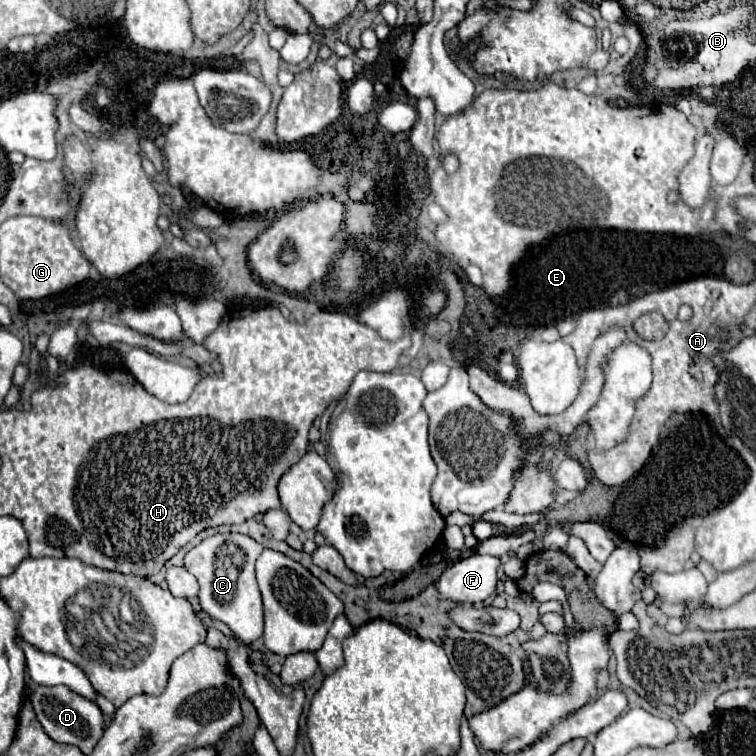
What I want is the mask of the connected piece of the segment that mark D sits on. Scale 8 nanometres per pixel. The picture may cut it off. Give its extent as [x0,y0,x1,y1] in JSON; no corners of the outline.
[28,685,104,755]

